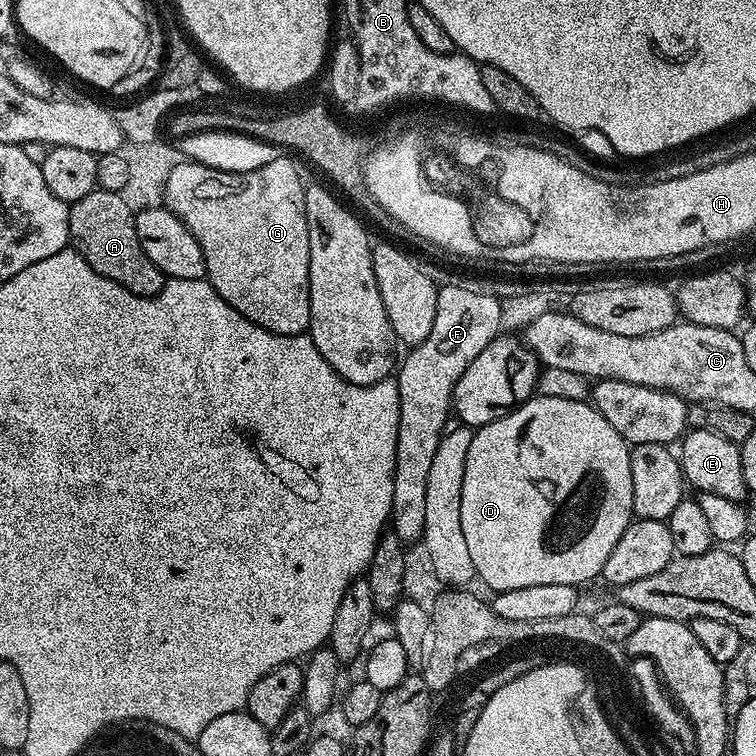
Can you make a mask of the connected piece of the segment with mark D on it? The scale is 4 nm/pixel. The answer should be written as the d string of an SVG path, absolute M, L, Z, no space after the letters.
M533 395L525 404L520 404L502 418L471 433L466 450L466 470L462 474L460 517L462 535L466 538L467 548L470 549L470 559L474 562L479 583L482 582L486 587L492 588L493 593L518 590L522 586L550 586L553 582L583 586L587 580L599 577L603 573L606 558L610 558L610 550L618 546L618 538L622 538L622 534L634 519L630 482L630 445L628 441L622 439L618 430L614 430L614 426L610 426L610 422L606 422L606 418L602 418L600 411L588 400Z

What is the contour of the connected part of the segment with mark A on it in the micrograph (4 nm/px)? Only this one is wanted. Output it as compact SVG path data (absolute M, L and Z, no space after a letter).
M96 187L86 198L78 198L68 205L68 238L71 247L98 274L118 282L126 290L139 296L157 296L163 290L166 277L138 242L136 212L119 192Z

